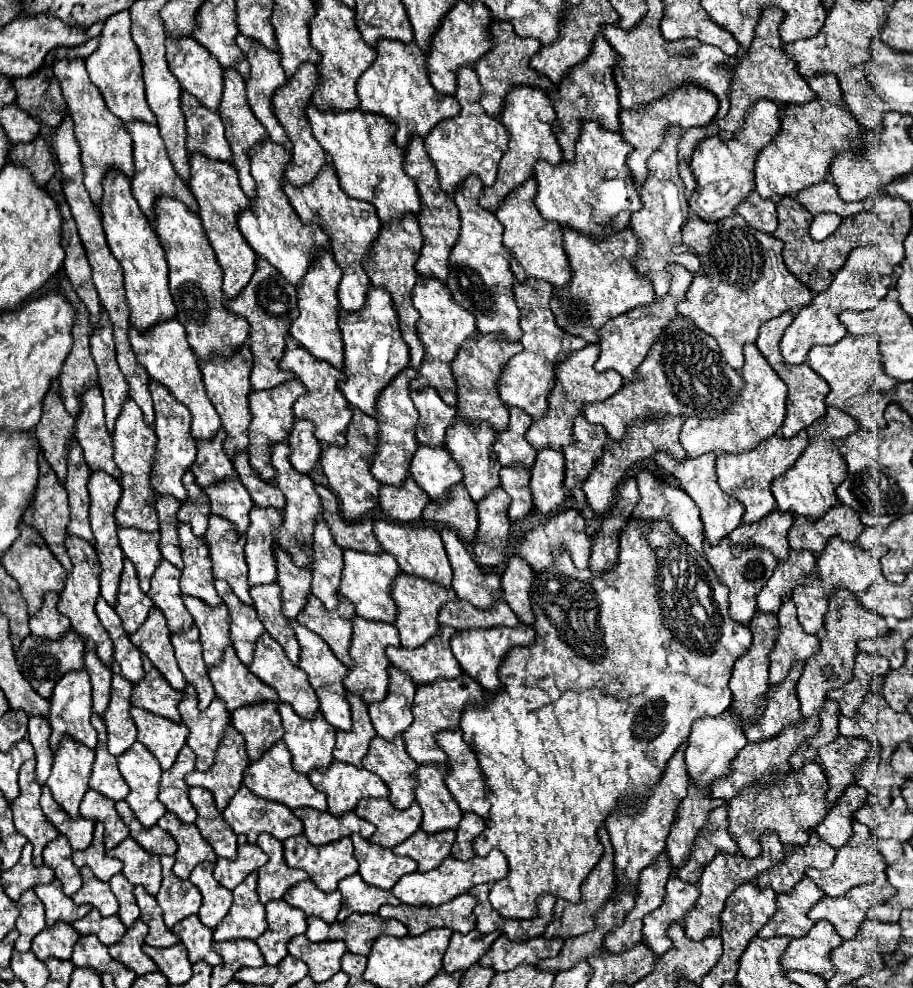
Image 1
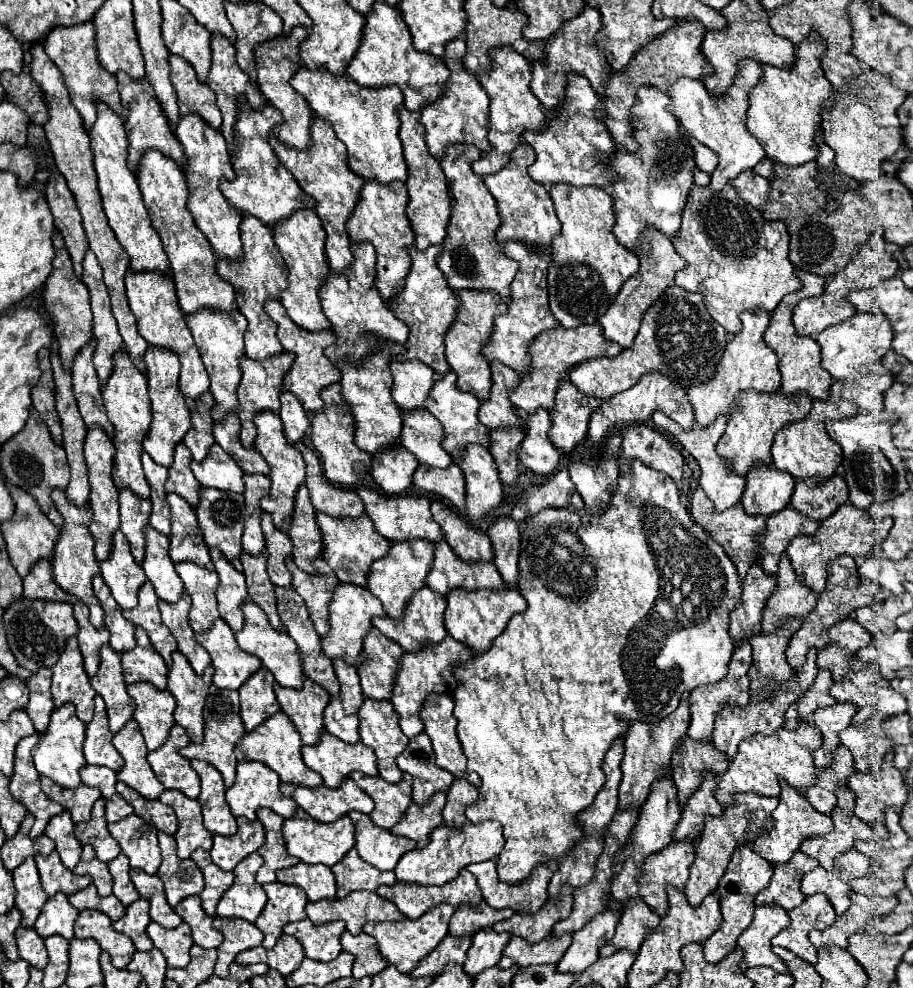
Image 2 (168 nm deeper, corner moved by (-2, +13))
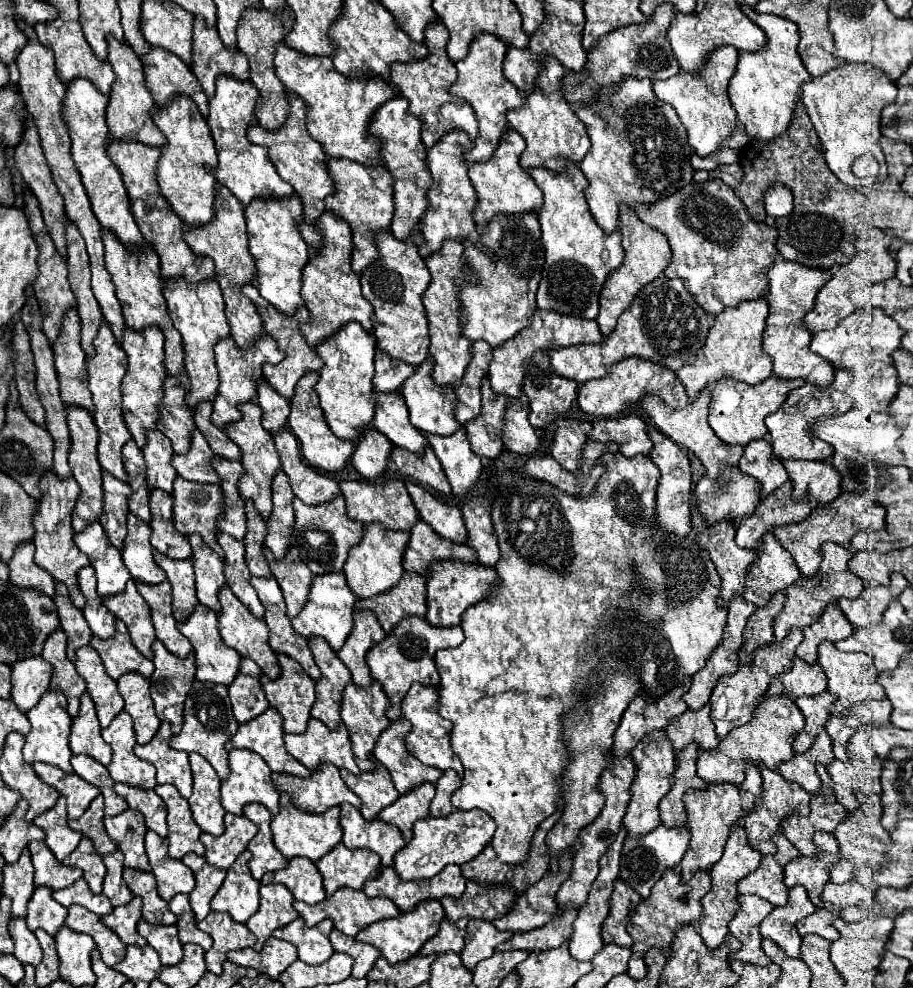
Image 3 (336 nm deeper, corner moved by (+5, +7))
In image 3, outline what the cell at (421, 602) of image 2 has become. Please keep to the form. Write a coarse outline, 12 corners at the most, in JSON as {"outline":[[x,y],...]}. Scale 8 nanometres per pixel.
{"outline":[[405,572],[389,592],[357,602],[385,634],[405,618],[427,614],[425,580]]}

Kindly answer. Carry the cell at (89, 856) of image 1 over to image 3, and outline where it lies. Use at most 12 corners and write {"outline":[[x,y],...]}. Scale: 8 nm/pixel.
{"outline":[[103,796],[69,826],[89,838],[99,856],[115,852],[103,828]]}

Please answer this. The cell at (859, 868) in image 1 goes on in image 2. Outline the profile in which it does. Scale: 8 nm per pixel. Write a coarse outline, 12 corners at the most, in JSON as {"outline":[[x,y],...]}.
{"outline":[[838,788],[830,814],[834,830],[806,838],[800,850],[832,868],[854,840],[874,840],[872,828],[854,814],[854,794]]}

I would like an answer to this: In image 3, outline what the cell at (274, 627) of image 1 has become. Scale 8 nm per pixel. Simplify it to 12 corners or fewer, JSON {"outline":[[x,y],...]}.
{"outline":[[219,534],[225,578],[233,594],[263,618],[263,604],[251,586],[243,542]]}

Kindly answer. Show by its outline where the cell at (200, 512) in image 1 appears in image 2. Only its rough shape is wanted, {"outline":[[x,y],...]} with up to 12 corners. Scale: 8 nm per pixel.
{"outline":[[180,442],[164,484],[190,506],[198,504],[200,484],[190,470],[190,450]]}

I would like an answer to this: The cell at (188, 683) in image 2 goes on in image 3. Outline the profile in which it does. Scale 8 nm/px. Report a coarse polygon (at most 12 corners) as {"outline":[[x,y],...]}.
{"outline":[[153,644],[151,698],[173,734],[195,680],[193,652],[181,660]]}

